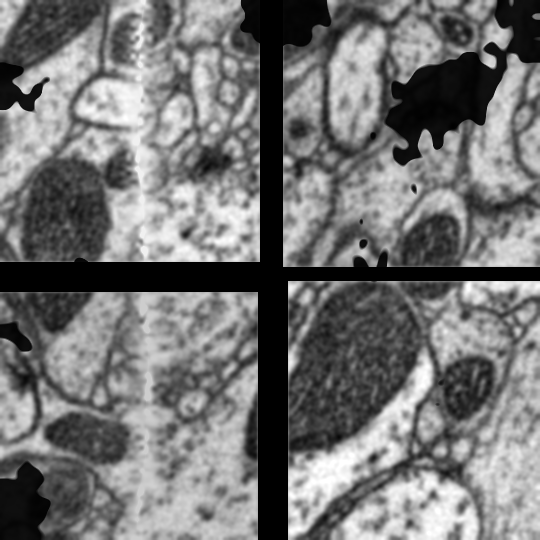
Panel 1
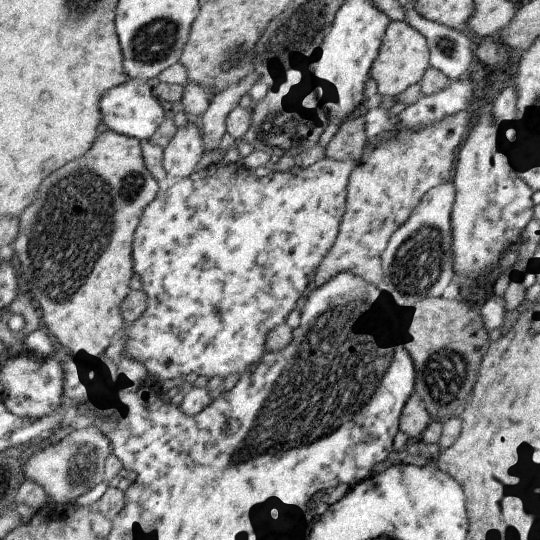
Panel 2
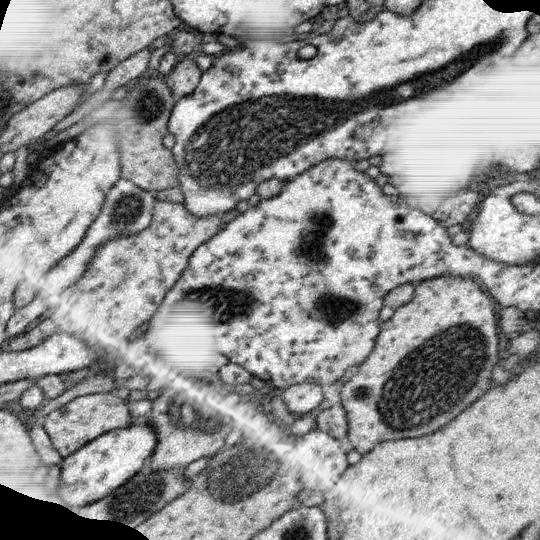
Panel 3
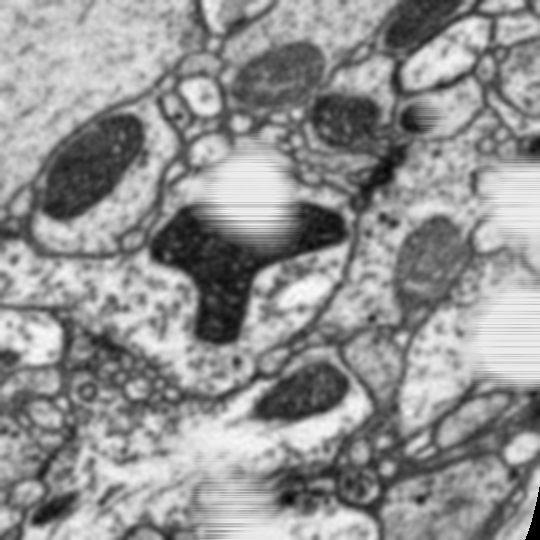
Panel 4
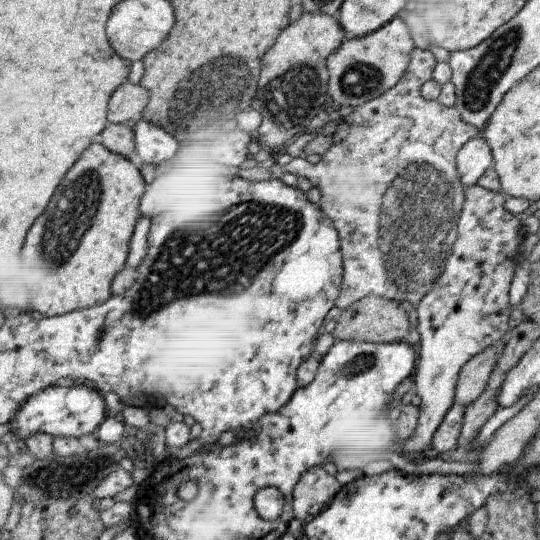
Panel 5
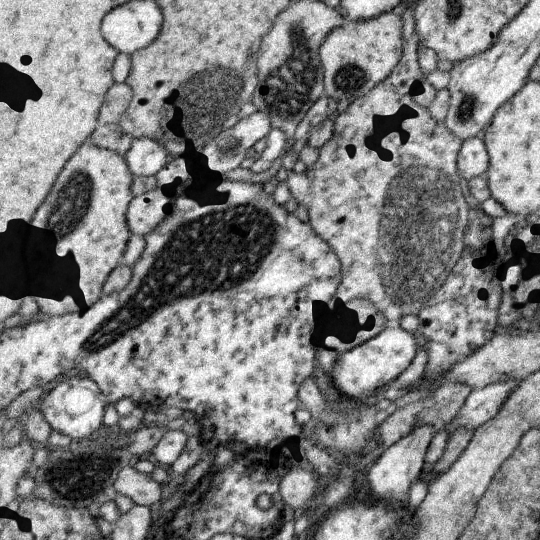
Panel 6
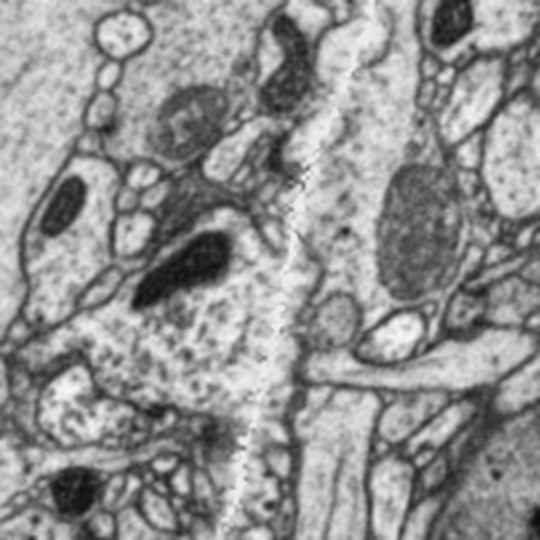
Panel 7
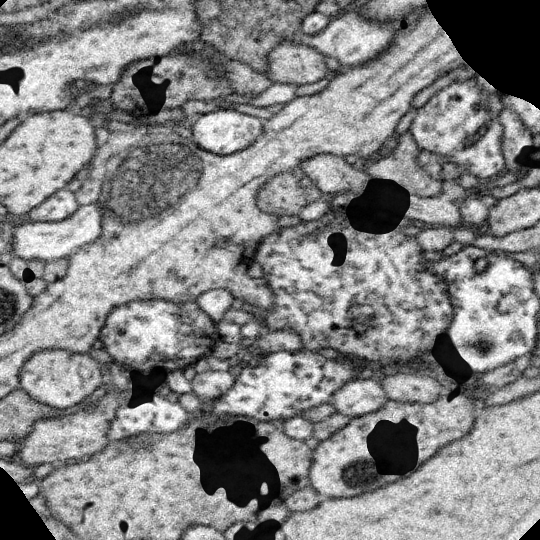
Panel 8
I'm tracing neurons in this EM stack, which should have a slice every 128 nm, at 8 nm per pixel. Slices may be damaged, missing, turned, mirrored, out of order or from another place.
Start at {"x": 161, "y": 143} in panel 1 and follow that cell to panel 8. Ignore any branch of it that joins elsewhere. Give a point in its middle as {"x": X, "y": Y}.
{"x": 357, "y": 395}

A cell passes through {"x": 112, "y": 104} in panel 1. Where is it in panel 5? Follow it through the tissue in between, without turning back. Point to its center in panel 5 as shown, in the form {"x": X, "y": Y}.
{"x": 155, "y": 146}

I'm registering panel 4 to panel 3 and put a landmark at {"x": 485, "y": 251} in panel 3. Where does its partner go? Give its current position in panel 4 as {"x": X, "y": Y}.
{"x": 48, "y": 300}

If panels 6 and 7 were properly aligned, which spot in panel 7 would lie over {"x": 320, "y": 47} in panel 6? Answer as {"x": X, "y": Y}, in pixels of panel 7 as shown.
{"x": 319, "y": 56}

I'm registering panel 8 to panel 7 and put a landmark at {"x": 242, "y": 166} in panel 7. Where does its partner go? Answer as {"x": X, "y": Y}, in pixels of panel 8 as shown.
{"x": 208, "y": 368}

